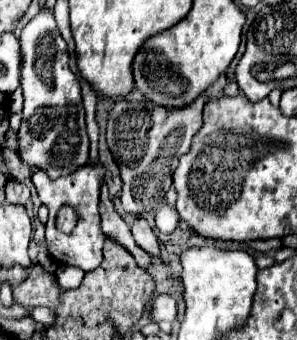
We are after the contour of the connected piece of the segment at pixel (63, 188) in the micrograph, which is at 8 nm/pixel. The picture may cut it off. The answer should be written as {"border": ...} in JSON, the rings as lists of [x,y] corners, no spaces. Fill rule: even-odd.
{"border":[[[87,164],[79,168],[79,172],[73,172],[71,176],[63,176],[59,180],[51,180],[45,172],[35,170],[33,172],[33,184],[37,188],[37,194],[41,202],[49,208],[49,220],[47,220],[47,248],[49,254],[57,260],[57,264],[69,264],[77,266],[85,272],[97,268],[103,260],[103,242],[105,236],[99,228],[99,186],[105,178],[105,168],[101,164],[93,166]],[[61,206],[73,206],[77,212],[77,226],[70,234],[63,234],[57,230],[57,212]]]}

